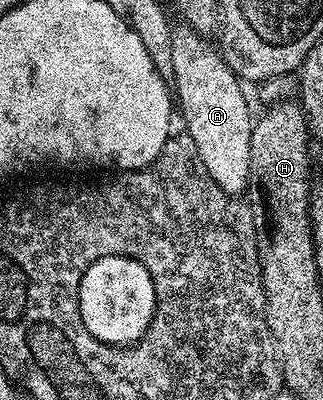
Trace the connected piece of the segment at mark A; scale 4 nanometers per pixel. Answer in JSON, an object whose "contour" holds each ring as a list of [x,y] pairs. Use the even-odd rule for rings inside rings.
{"contour":[[[185,24],[173,27],[172,61],[175,76],[172,90],[176,102],[182,105],[182,118],[186,121],[185,133],[196,144],[200,160],[208,168],[212,180],[232,196],[241,195],[242,189],[252,182],[250,168],[250,127],[252,113],[246,103],[243,83],[228,68],[221,53],[209,46],[203,35]]]}

